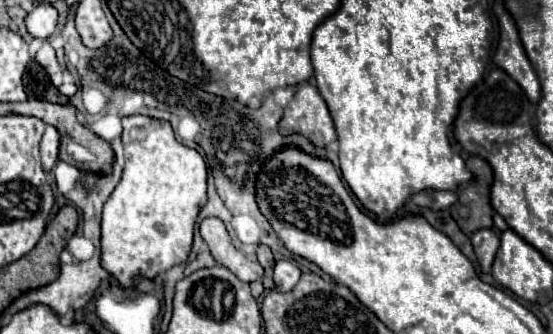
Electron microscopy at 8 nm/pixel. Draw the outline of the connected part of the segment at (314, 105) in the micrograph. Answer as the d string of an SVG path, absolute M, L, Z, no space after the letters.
M309 82L297 86L295 96L285 108L279 122L279 132L283 136L301 134L309 138L311 144L317 148L327 148L331 142L337 140L327 104L321 98L319 90Z

